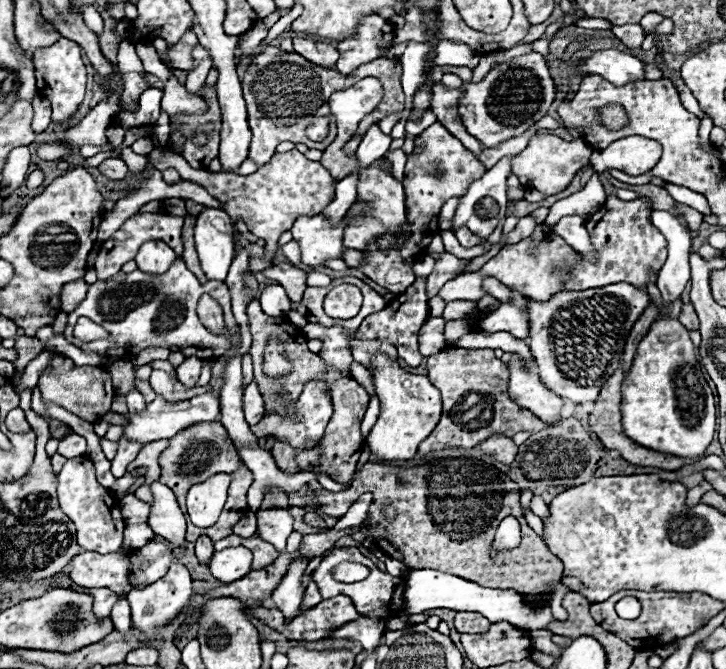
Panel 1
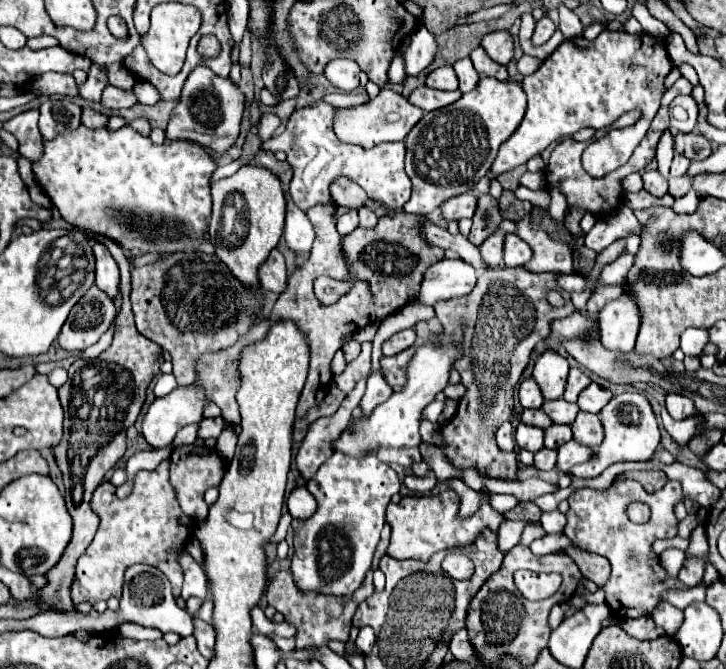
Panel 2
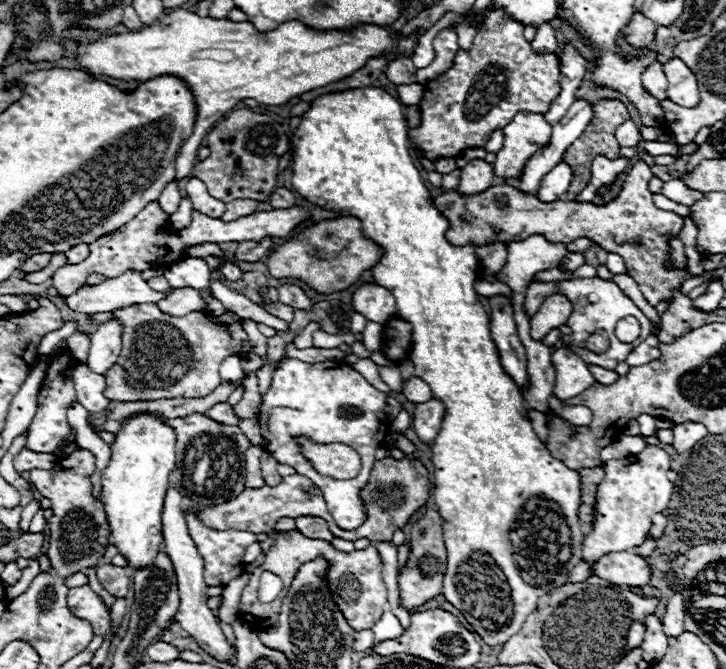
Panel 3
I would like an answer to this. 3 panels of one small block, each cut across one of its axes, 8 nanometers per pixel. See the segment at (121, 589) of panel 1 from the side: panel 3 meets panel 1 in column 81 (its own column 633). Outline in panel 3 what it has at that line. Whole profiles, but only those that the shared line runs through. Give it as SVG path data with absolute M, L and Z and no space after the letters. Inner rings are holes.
M608 552L592 566L580 562L576 570L570 572L570 582L584 582L590 576L614 582L616 586L644 586L650 582L650 568L646 558L634 552Z

